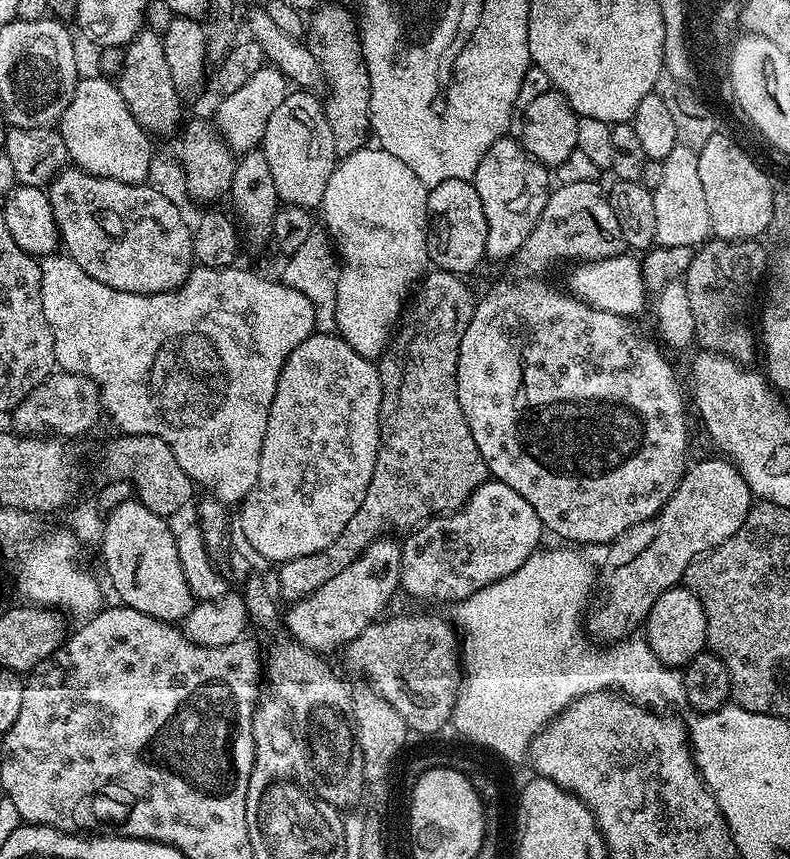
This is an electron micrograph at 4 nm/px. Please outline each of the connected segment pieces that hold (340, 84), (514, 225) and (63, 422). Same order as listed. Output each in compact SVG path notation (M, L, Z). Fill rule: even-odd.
M321 3L310 16L310 47L324 76L328 88L328 100L323 101L324 113L334 130L334 146L337 157L349 156L365 147L370 140L368 111L370 110L370 78L364 65L362 36L358 26L348 17L344 8L336 4Z
M508 134L501 136L486 154L482 154L482 162L478 162L474 177L478 198L482 198L482 211L486 213L484 254L489 261L511 261L515 257L526 238L530 238L530 230L534 230L550 191L549 169L537 162L519 139L512 137L511 140L510 137Z
M53 371L22 403L10 413L11 427L26 436L73 438L88 432L102 420L100 388L89 376L80 372ZM16 427L16 428L15 428Z

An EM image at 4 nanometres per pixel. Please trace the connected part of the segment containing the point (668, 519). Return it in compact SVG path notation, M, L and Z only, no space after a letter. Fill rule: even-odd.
M727 458L719 459L689 463L684 469L680 485L676 487L666 506L662 506L659 514L623 532L605 551L609 552L604 556L604 565L598 568L598 599L586 612L586 632L593 641L627 640L643 625L654 602L658 602L658 598L662 598L666 590L677 587L683 581L684 572L693 560L729 540L740 529L742 522L746 522L746 514L754 503L752 492L736 465Z

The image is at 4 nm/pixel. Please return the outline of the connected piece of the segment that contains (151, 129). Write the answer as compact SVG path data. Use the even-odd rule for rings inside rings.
M141 30L122 52L122 63L118 69L118 87L130 114L140 123L149 137L172 136L181 131L180 104L182 98L176 92L174 78L170 78L170 66L162 50L163 35L151 30Z

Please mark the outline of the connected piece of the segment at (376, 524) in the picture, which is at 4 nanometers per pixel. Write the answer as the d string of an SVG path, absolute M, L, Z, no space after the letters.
M439 270L429 271L419 281L410 303L402 313L402 319L399 321L388 347L384 349L384 355L378 360L380 381L382 382L382 406L380 407L380 449L378 450L378 462L374 462L376 484L366 486L366 498L362 498L362 506L358 506L358 514L354 514L354 518L350 518L350 522L346 522L346 530L342 530L342 534L338 534L338 538L334 538L334 542L330 542L330 546L326 546L326 550L318 550L314 554L302 554L298 558L285 560L279 565L280 592L278 588L278 596L281 601L295 602L314 594L314 590L318 590L318 586L330 582L330 578L335 578L341 570L346 570L346 566L350 566L350 562L357 560L362 554L362 550L366 550L366 546L370 546L374 541L387 537L389 534L396 534L392 532L407 534L419 528L423 521L430 520L434 516L447 516L449 512L457 512L468 501L470 494L474 494L474 490L478 490L478 486L482 486L484 481L489 479L490 473L486 462L482 458L482 454L478 454L478 446L474 444L474 438L470 436L470 426L462 414L462 406L458 406L458 390L456 389L458 350L462 346L462 334L466 334L466 326L470 326L470 318L474 318L477 301L477 297L472 296L471 290L468 289L468 282L465 277L456 276L453 272Z

